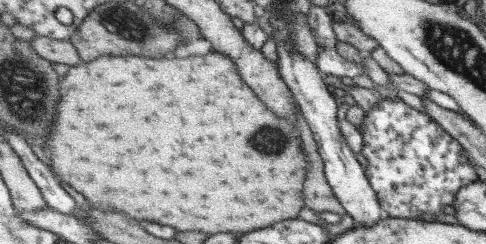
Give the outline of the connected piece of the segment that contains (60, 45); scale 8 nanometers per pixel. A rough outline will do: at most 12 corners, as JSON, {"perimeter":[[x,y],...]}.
{"perimeter":[[35,36],[31,47],[52,63],[75,66],[83,61],[70,40]]}

